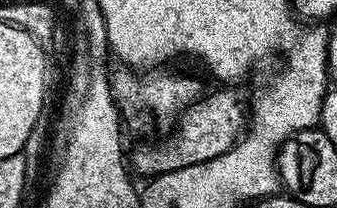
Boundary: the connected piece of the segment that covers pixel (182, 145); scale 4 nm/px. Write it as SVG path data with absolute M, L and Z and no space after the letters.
M218 90L215 94L207 93L202 101L195 103L185 114L177 119L179 134L170 134L167 138L162 138L153 146L152 143L146 142L143 146L138 146L134 151L129 151L128 166L135 175L150 174L157 176L182 170L185 166L200 164L228 152L231 147L239 141L248 126L248 106L242 103L242 98L234 90Z

